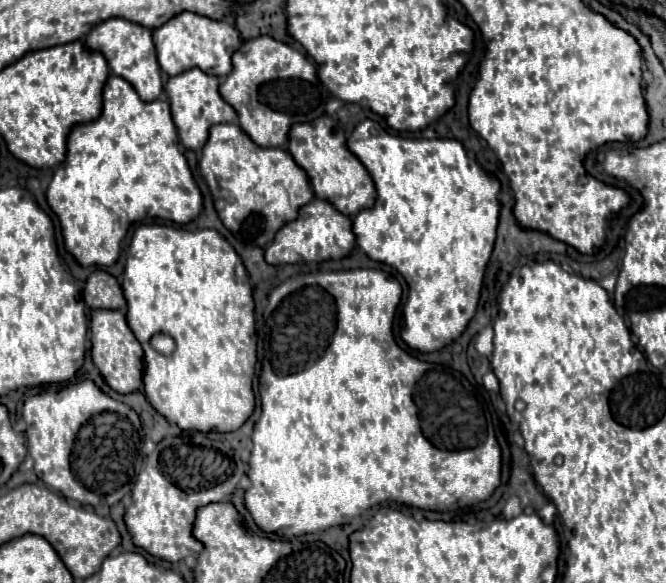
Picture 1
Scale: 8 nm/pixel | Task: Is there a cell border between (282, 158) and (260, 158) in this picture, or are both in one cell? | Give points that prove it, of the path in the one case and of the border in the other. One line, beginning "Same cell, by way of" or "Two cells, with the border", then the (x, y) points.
Same cell, by way of (265, 155)

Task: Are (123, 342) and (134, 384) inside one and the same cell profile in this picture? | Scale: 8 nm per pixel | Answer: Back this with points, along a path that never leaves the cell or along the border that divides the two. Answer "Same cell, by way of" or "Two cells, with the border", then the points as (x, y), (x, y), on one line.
Same cell, by way of (130, 362)

